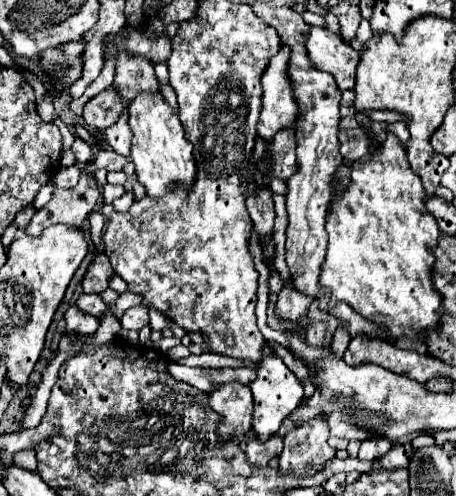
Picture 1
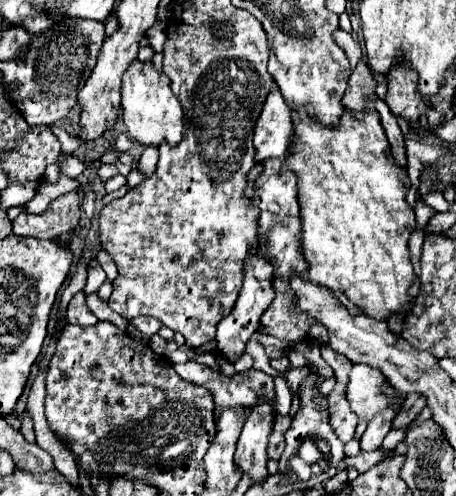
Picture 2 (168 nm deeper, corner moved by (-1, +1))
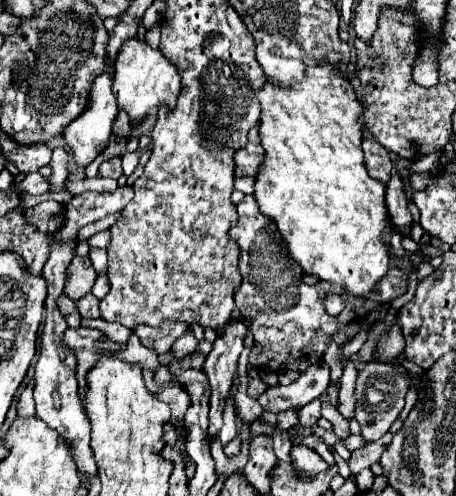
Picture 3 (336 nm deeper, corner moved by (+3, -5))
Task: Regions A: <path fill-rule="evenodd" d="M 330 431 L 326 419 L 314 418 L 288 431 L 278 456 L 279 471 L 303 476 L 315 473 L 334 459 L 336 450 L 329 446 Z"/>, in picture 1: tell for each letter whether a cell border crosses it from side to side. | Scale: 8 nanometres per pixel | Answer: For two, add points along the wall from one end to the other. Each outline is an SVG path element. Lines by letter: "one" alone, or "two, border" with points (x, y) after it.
A: one

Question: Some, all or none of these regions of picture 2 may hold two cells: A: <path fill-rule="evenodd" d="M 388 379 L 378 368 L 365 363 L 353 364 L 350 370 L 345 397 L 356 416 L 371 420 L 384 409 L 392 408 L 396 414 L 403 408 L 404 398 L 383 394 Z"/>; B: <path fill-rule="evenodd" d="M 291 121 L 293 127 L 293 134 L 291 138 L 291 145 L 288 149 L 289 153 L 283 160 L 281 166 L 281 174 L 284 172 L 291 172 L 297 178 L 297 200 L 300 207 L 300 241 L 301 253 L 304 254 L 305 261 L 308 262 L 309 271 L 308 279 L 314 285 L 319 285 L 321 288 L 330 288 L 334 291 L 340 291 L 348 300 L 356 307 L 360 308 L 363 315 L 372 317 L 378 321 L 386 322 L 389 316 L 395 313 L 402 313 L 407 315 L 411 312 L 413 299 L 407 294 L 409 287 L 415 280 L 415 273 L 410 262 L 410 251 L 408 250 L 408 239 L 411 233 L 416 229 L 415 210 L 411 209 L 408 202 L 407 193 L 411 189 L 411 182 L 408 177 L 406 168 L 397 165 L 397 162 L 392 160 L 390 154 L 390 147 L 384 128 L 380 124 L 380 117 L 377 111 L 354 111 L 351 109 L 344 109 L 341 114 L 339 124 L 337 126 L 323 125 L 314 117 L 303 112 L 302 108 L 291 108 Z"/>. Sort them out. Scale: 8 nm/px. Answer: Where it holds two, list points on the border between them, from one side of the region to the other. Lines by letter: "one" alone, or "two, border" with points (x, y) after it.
A: one
B: one

